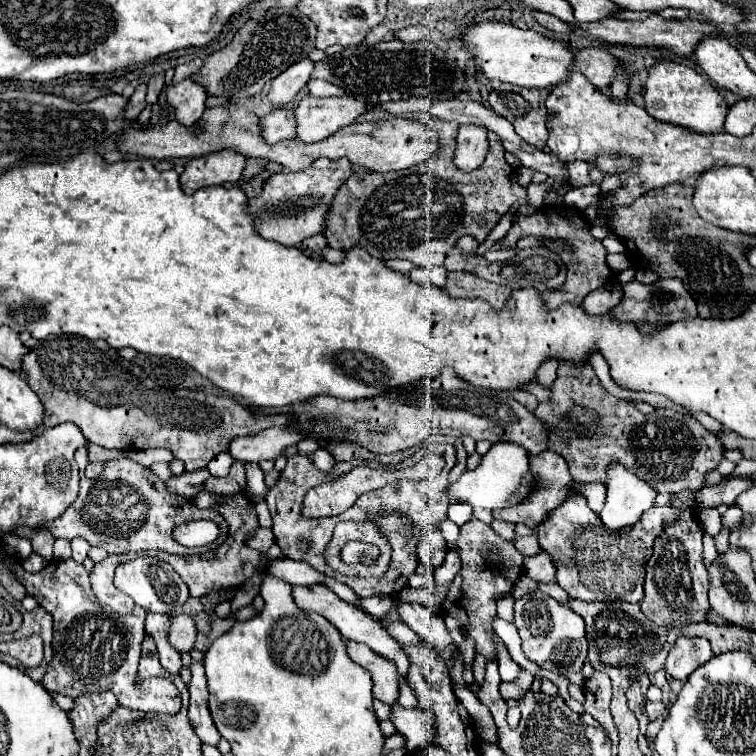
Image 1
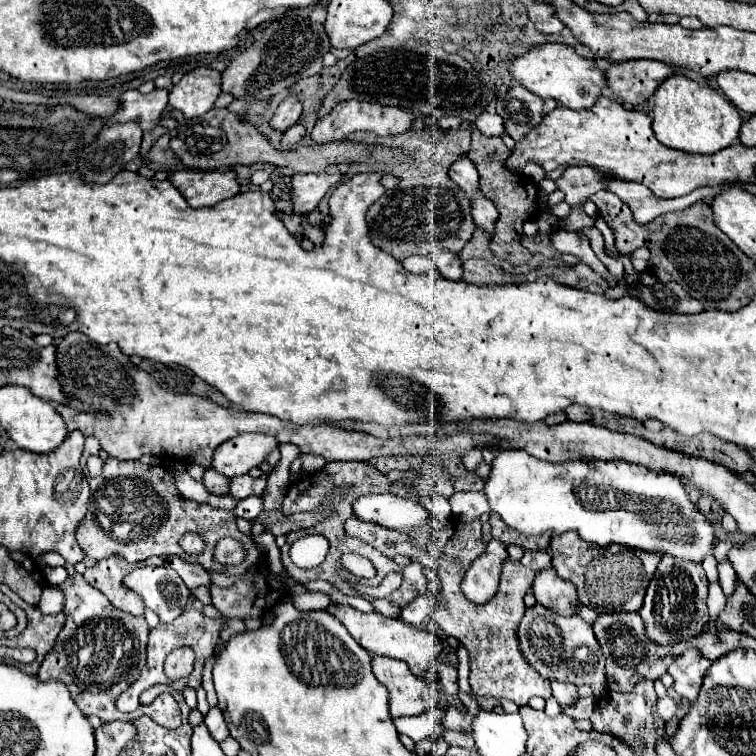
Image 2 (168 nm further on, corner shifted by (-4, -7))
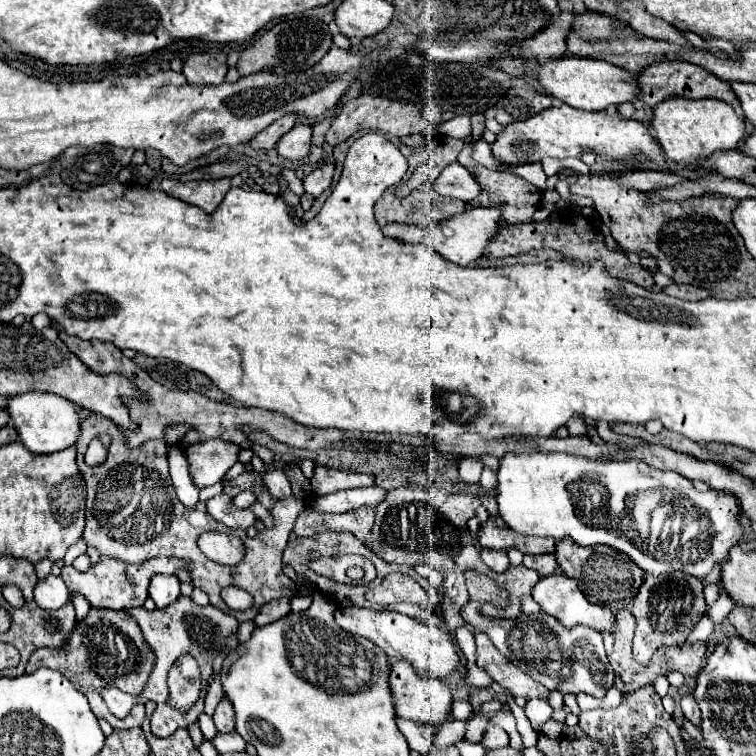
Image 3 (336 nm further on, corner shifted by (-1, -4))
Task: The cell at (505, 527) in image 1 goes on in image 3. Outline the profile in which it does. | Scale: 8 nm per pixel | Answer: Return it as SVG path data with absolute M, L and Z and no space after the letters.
M481 549L481 561L495 573L503 573L509 567L509 559L505 551L497 551L497 549Z

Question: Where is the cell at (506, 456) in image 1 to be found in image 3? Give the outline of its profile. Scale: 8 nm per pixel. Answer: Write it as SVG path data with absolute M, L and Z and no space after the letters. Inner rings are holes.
M507 453L505 457L501 457L499 461L499 469L497 469L497 503L499 503L499 517L515 531L521 535L541 535L541 537L555 537L555 539L563 539L565 535L575 539L575 543L583 545L583 547L591 547L591 545L609 545L617 551L627 553L643 571L649 571L653 575L661 575L665 571L683 571L695 577L707 577L713 569L713 565L721 559L727 557L729 549L741 539L743 529L739 525L739 509L737 509L737 499L729 493L719 493L719 491L697 491L693 487L693 483L689 479L685 479L683 475L675 473L675 471L659 471L649 467L643 461L637 459L625 459L625 461L591 461L585 457L577 457L577 455L569 455L569 453ZM671 519L671 533L663 533L663 525L665 521Z

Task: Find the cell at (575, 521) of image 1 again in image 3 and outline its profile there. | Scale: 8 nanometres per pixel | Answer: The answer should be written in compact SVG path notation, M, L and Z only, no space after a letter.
M563 537L561 541L557 541L555 557L563 573L579 581L583 595L591 603L607 607L613 613L629 607L645 577L645 571L641 571L641 567L637 567L625 553L619 553L617 549L611 549L611 547L597 547L597 553L595 553L591 547L581 547L569 537Z

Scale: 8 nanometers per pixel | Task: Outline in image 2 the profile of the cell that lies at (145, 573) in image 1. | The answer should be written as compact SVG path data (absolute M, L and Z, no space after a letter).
M168 566L136 568L128 574L126 586L138 592L144 598L146 608L154 610L166 624L184 612L190 596L182 578Z

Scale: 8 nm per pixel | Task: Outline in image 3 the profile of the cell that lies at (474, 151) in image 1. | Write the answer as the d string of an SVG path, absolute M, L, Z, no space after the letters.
M451 163L437 177L435 191L471 205L471 201L481 195L481 185L461 163Z

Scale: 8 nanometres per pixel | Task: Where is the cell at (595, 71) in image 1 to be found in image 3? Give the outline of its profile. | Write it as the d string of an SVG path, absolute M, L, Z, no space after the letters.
M665 61L665 63L653 63L651 67L641 69L641 73L637 73L635 79L637 79L639 87L641 87L639 99L641 99L643 103L647 103L649 107L655 107L657 103L661 103L663 99L673 97L673 95L687 97L687 99L717 97L717 99L721 99L721 101L731 103L733 107L739 105L727 81L721 81L721 79L717 79L715 75L711 75L709 71L705 71L703 67L693 65L693 63L687 63L687 61Z

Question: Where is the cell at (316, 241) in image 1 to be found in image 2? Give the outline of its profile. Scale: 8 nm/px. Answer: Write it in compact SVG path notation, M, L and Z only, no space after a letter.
M282 214L282 220L284 220L286 228L288 228L294 236L302 234L302 216L300 216L300 214L296 214L296 216L286 216L286 214Z

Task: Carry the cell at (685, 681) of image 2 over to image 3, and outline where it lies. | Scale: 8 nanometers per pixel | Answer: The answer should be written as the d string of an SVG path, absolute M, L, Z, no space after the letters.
M685 695L685 697L681 697L681 709L683 709L683 713L685 713L685 717L691 721L691 723L699 723L699 717L701 717L701 711L699 711L699 707L697 707L697 703L695 703L695 699L691 697L691 695Z

